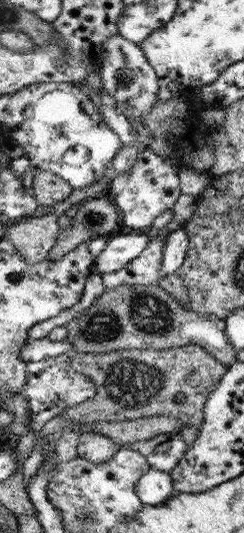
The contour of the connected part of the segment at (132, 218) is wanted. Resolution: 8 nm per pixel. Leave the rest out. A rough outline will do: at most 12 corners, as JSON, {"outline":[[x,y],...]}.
{"outline":[[145,148],[108,196],[123,228],[152,225],[181,193],[178,171]]}

